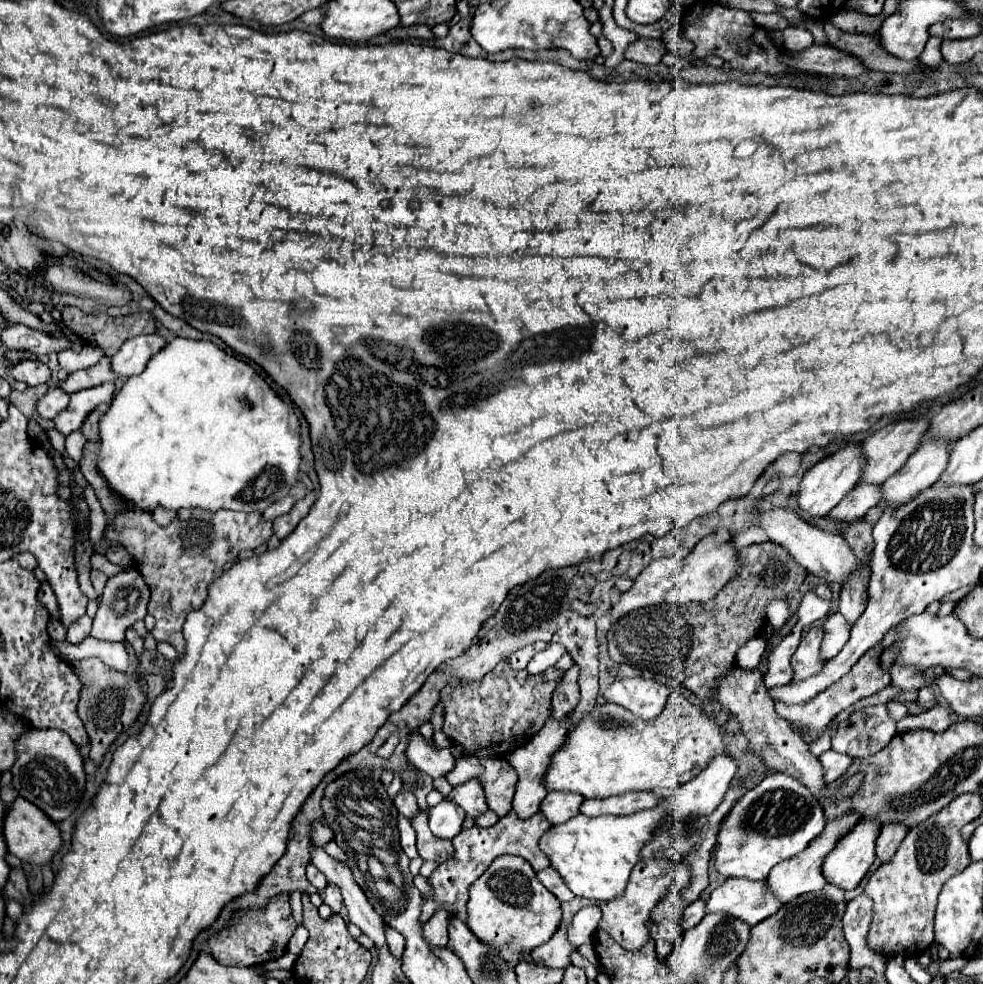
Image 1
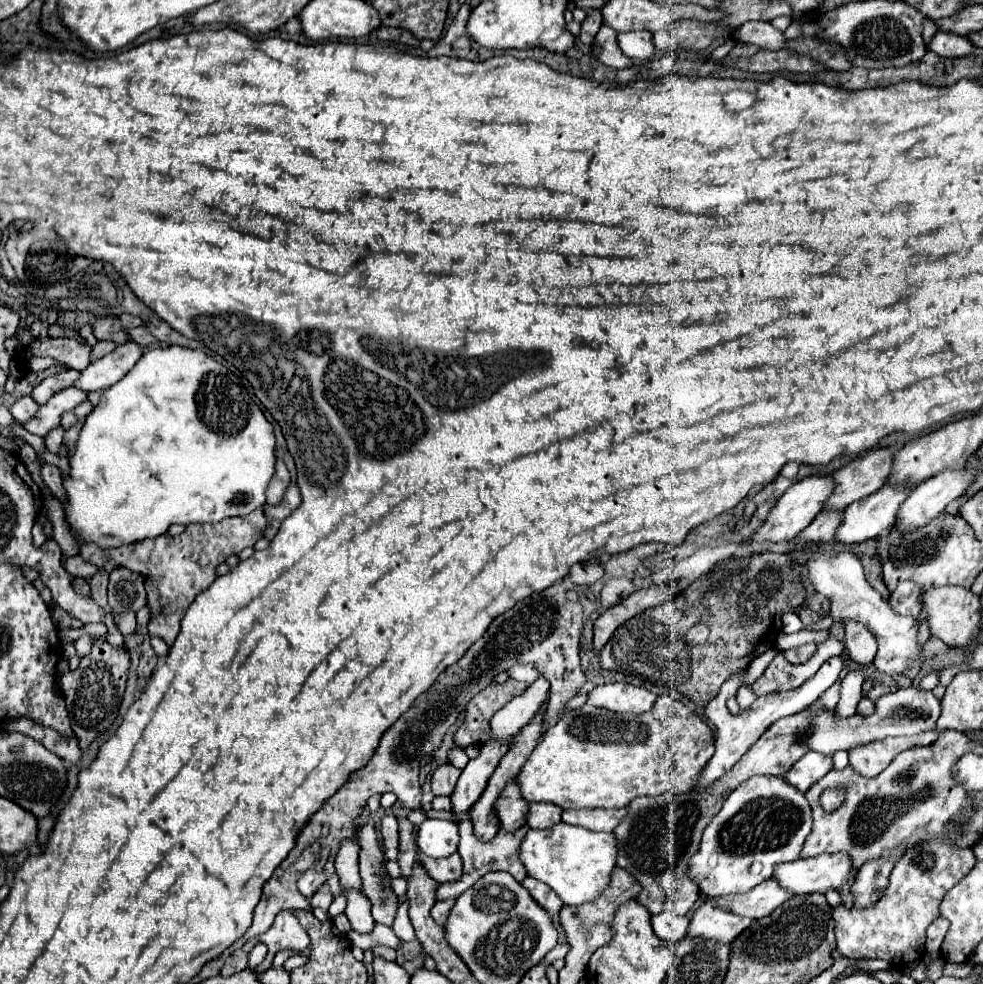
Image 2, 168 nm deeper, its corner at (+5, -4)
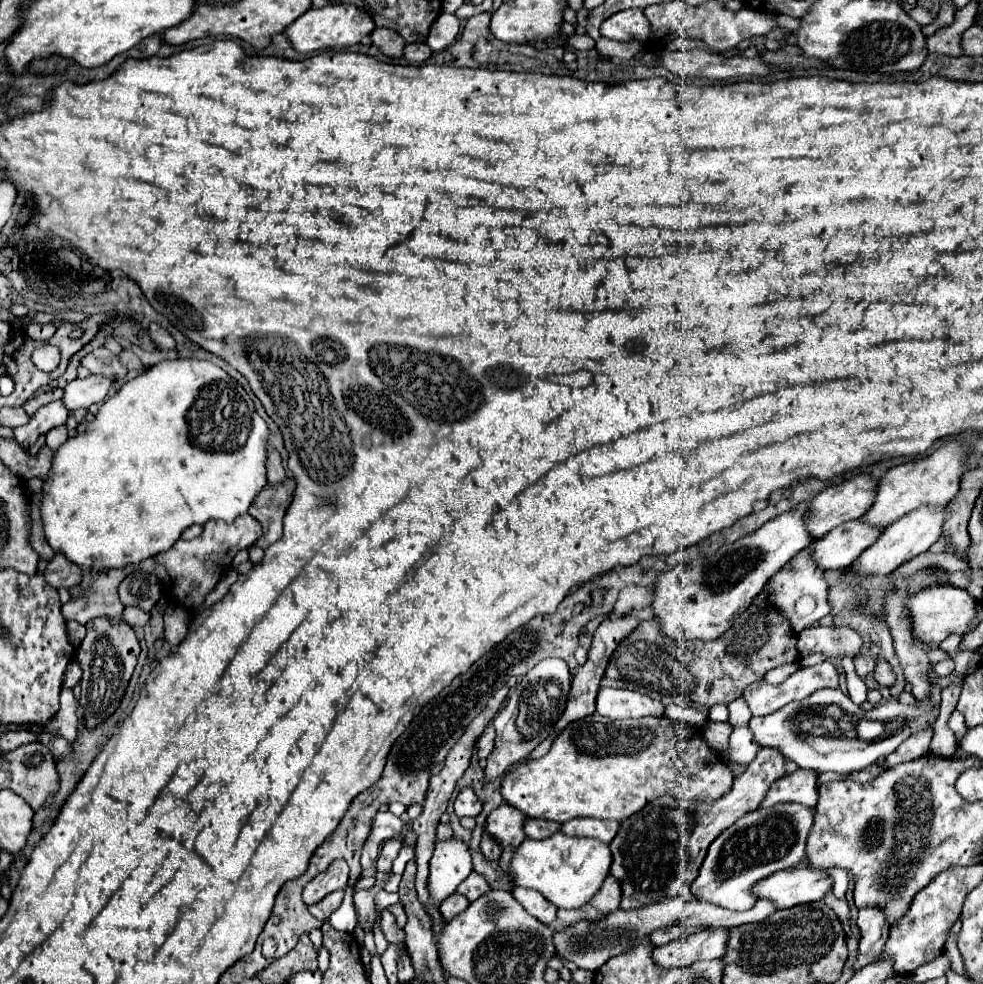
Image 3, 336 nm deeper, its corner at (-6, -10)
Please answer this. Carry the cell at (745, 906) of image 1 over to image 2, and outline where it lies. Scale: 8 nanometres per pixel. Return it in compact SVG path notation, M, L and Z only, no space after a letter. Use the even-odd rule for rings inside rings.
M707 899L691 917L691 925L687 935L689 937L703 937L703 939L717 939L717 941L735 941L753 919L733 915L731 911L719 911L713 899Z

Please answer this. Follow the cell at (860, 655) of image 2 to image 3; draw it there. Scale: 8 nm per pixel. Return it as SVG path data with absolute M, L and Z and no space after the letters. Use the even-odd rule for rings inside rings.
M884 659L878 661L876 671L874 671L874 679L876 679L882 687L892 687L892 685L896 685L896 677L894 677L894 673L892 673L892 667L890 667Z

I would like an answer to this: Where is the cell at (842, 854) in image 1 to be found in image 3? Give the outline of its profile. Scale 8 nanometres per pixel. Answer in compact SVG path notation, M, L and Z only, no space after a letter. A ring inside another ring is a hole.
M798 867L794 871L776 871L772 877L764 877L764 881L758 881L756 889L752 891L758 899L768 899L778 909L784 909L820 901L830 887L832 877L828 877L824 871Z

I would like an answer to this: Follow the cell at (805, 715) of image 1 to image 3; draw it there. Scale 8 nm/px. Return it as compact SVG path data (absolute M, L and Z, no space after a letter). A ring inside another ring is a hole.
M762 747L752 765L746 767L744 775L734 781L730 793L718 801L694 801L690 805L682 805L674 797L660 797L622 821L616 837L610 843L610 873L620 881L622 887L620 907L626 911L644 907L668 897L682 895L682 889L690 889L690 883L698 875L698 869L706 857L708 845L744 813L758 809L770 785L784 775L784 765L786 759L776 749Z

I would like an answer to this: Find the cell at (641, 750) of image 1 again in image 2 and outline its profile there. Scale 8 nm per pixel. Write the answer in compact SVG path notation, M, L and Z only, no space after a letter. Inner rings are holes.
M661 695L653 707L653 711L645 715L633 713L613 713L603 707L583 705L581 709L567 711L557 725L549 727L543 735L543 741L533 749L527 759L523 771L517 775L517 783L521 785L521 795L533 801L549 801L559 805L561 809L585 809L585 807L603 807L615 809L629 805L639 795L663 795L663 793L687 793L691 791L697 775L711 759L715 751L715 739L709 727L701 721L697 713L693 713L681 701L671 699L669 695Z

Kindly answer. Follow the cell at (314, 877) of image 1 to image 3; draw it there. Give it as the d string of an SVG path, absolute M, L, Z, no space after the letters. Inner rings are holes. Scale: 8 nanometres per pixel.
M334 861L324 873L316 875L302 893L302 899L306 905L314 905L318 901L322 901L328 893L336 891L336 889L344 889L348 881L348 865L346 861Z

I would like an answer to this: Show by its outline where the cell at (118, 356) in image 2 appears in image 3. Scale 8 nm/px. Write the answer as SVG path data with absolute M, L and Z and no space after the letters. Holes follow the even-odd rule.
M90 375L86 379L74 379L64 387L62 403L70 411L76 411L80 407L88 409L92 403L104 401L112 385L114 383L110 379L100 377L100 375Z

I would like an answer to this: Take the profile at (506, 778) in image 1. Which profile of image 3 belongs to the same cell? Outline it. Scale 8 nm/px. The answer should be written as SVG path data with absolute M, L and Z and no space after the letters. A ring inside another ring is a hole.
M486 833L482 835L480 851L482 851L482 855L484 855L488 861L498 861L498 859L500 859L500 853L502 853L500 845L498 845L492 837L486 837Z

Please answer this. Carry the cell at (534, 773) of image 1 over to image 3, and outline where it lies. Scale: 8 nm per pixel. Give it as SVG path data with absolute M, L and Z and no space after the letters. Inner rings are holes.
M502 803L488 815L484 829L490 837L496 837L496 843L500 847L518 847L526 839L524 821L526 817L520 815L518 809Z

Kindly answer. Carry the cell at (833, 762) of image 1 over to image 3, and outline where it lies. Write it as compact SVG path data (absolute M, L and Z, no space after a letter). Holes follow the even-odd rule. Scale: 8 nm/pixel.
M798 769L794 775L774 781L760 807L778 805L778 803L800 803L806 807L816 807L818 801L816 781L818 775L814 771Z

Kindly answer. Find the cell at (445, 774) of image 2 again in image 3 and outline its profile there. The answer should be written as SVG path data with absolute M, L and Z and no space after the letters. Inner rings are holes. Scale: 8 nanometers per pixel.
M462 789L454 801L454 813L458 817L476 817L482 811L482 801L472 789Z

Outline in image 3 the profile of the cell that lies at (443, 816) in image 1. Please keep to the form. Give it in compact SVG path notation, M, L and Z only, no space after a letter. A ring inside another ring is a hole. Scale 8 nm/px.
M452 837L436 843L428 875L428 891L432 907L440 907L440 903L446 897L450 897L470 873L472 873L472 857L464 841Z

